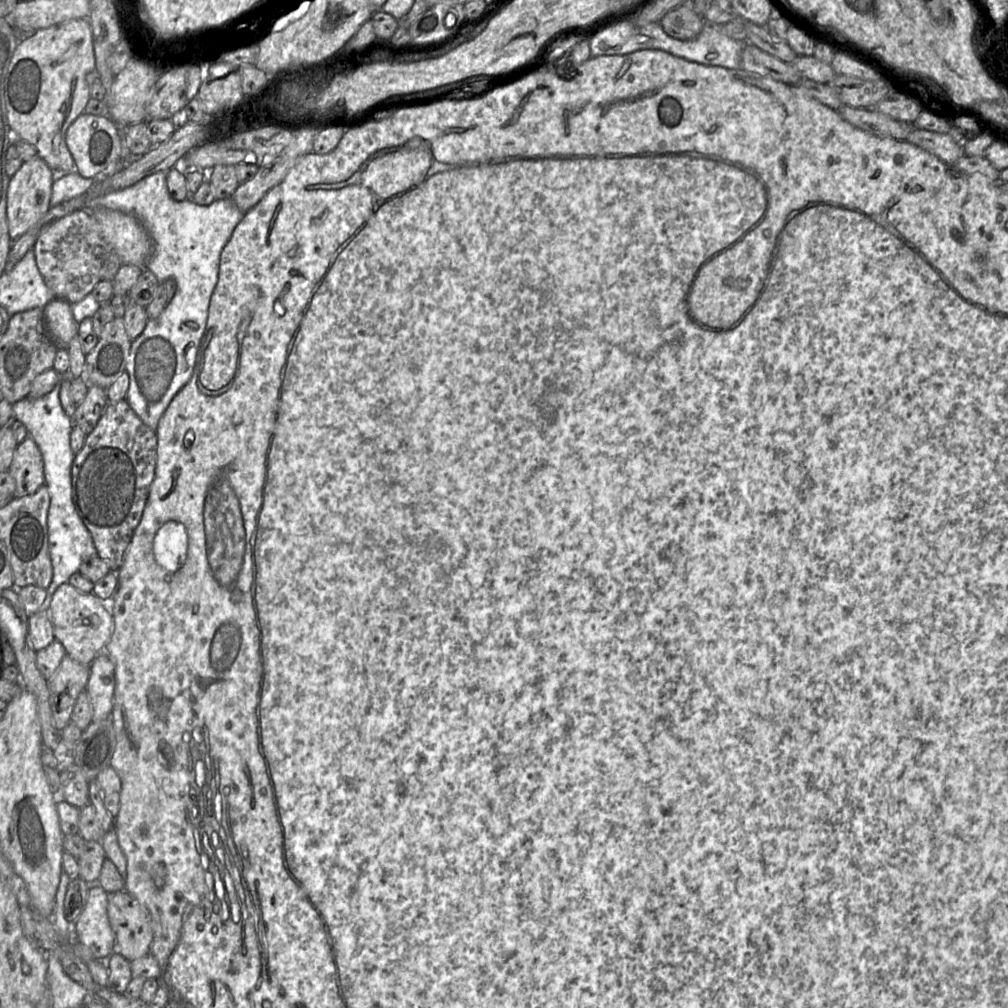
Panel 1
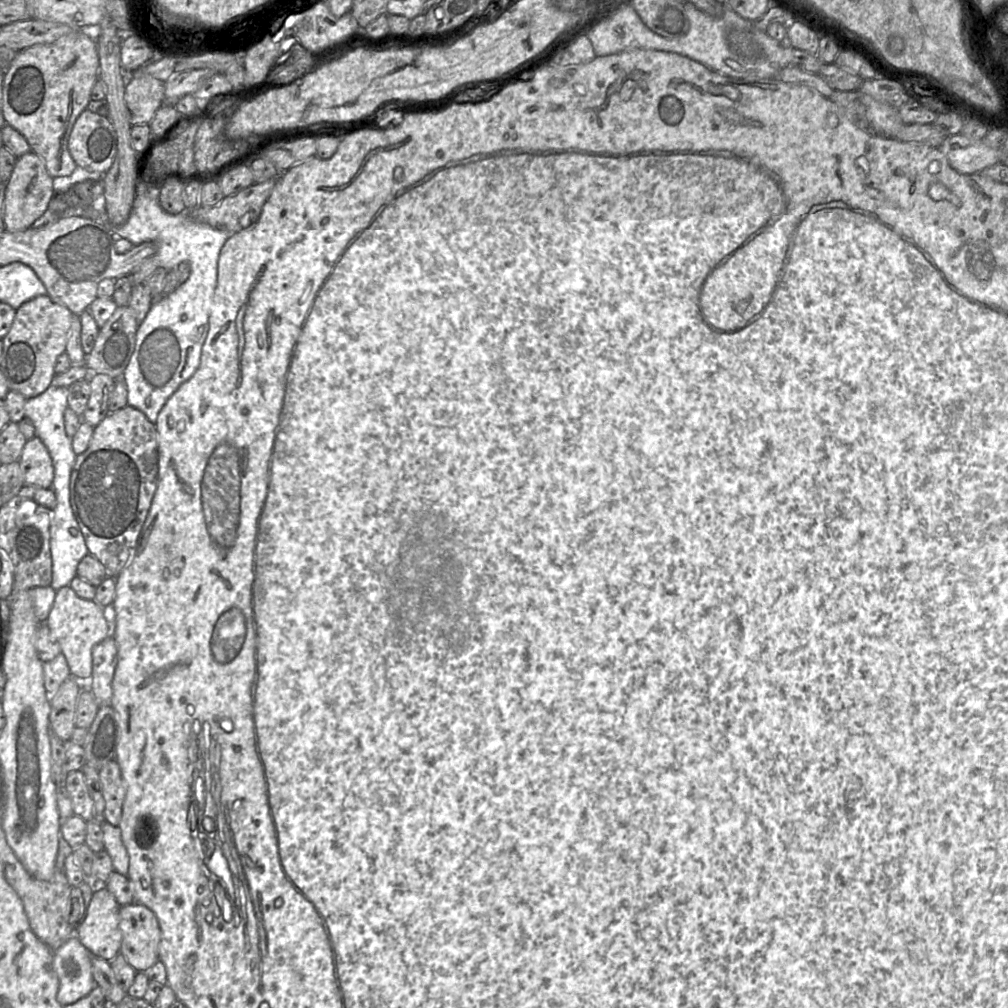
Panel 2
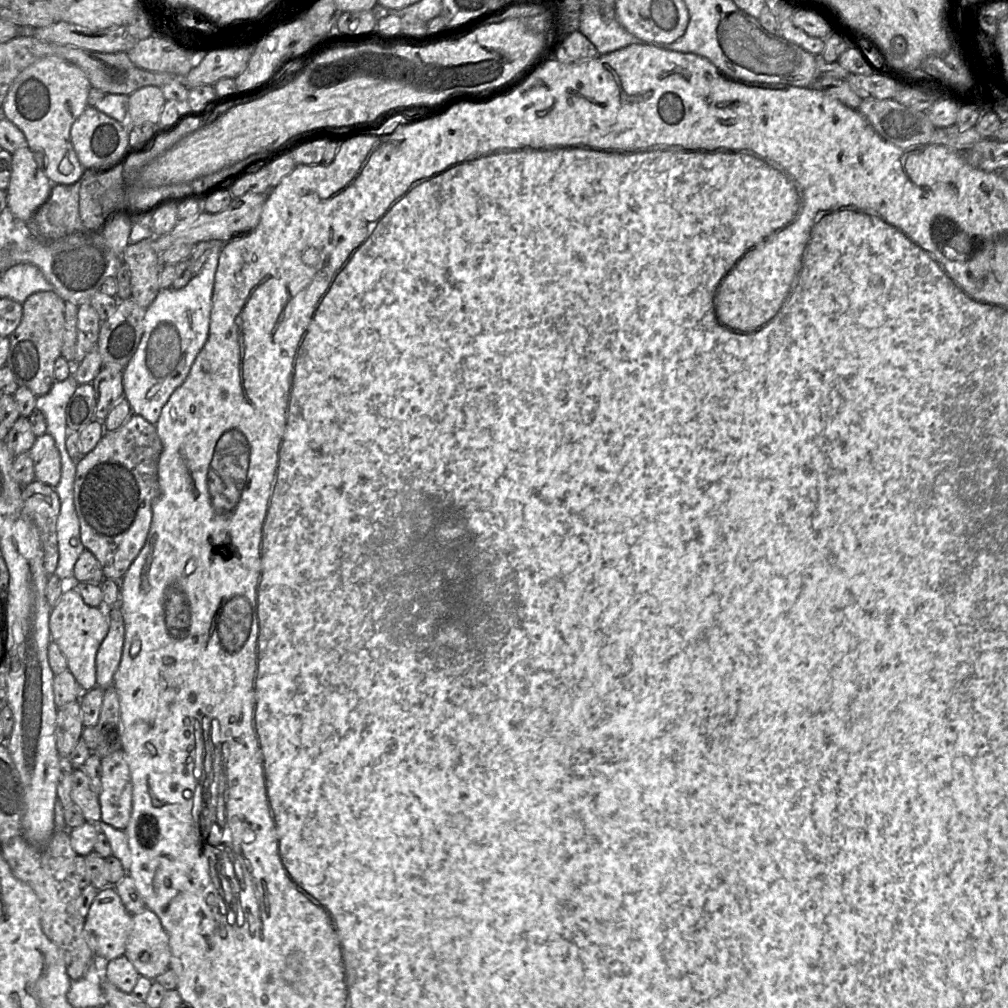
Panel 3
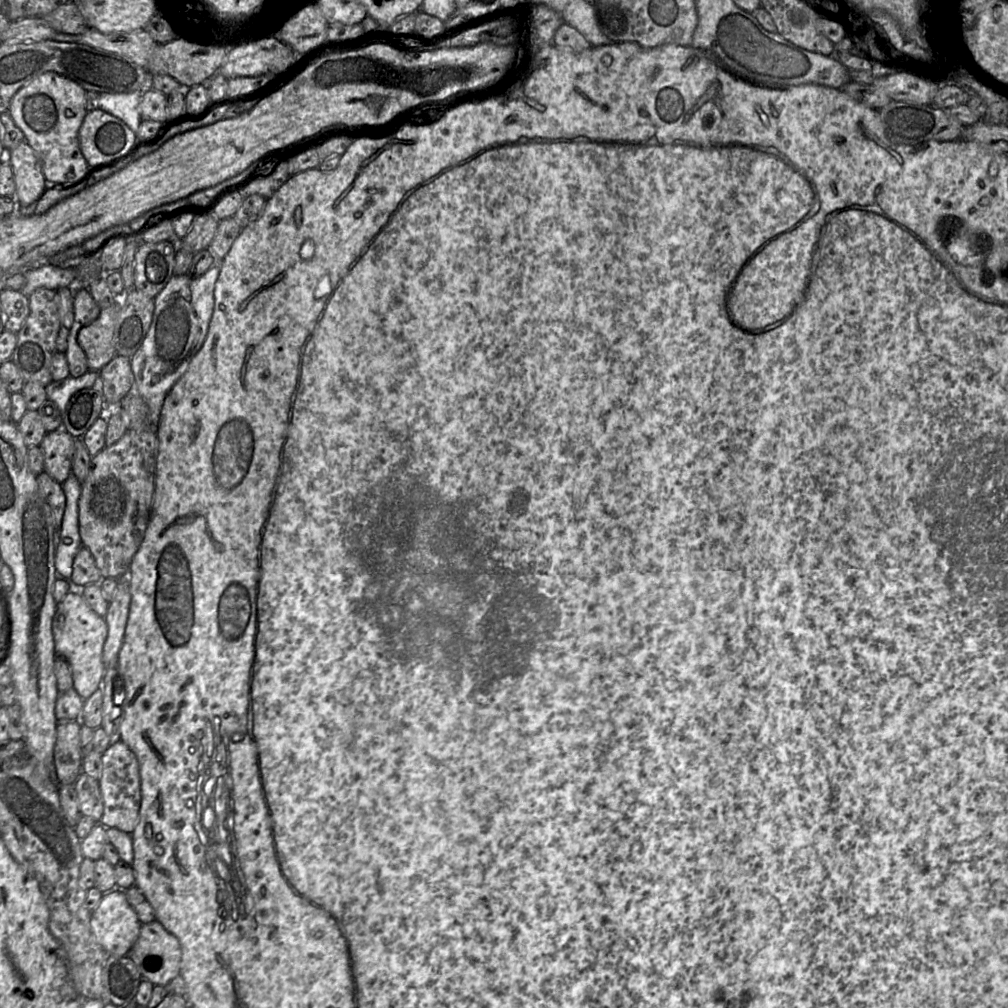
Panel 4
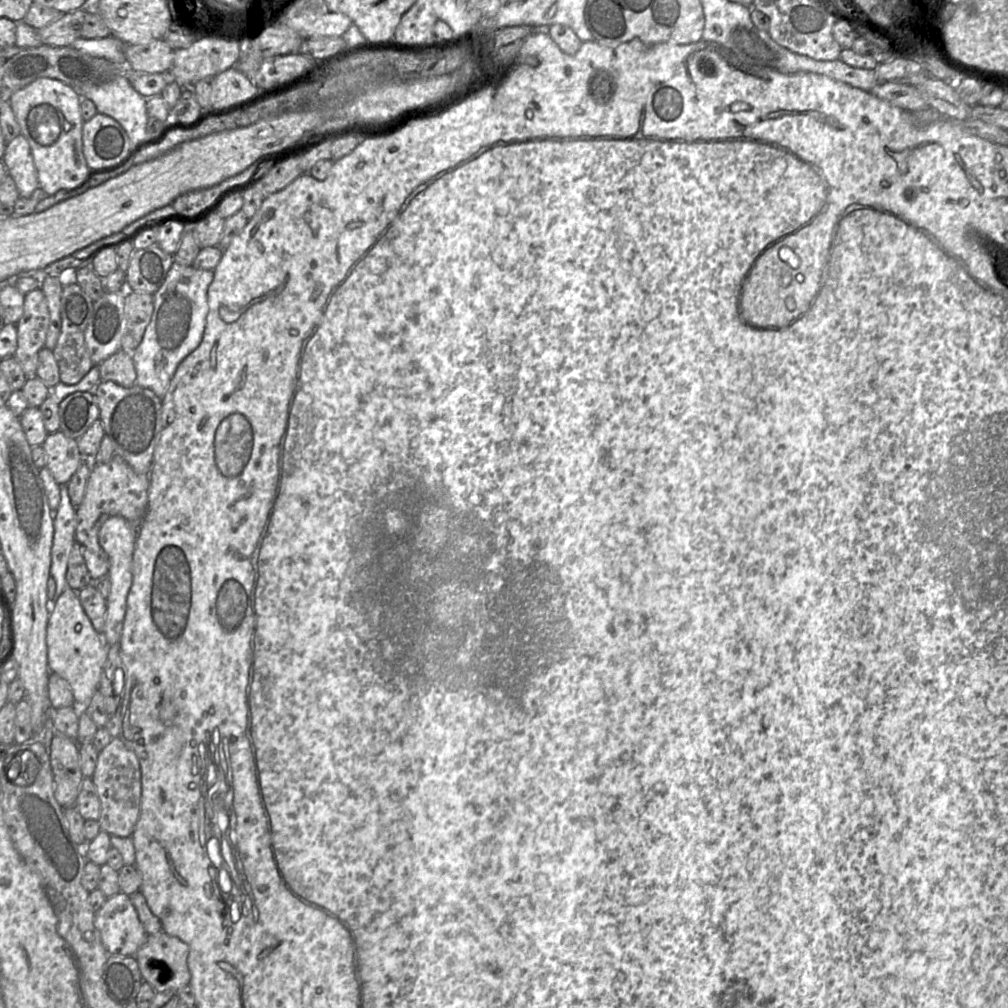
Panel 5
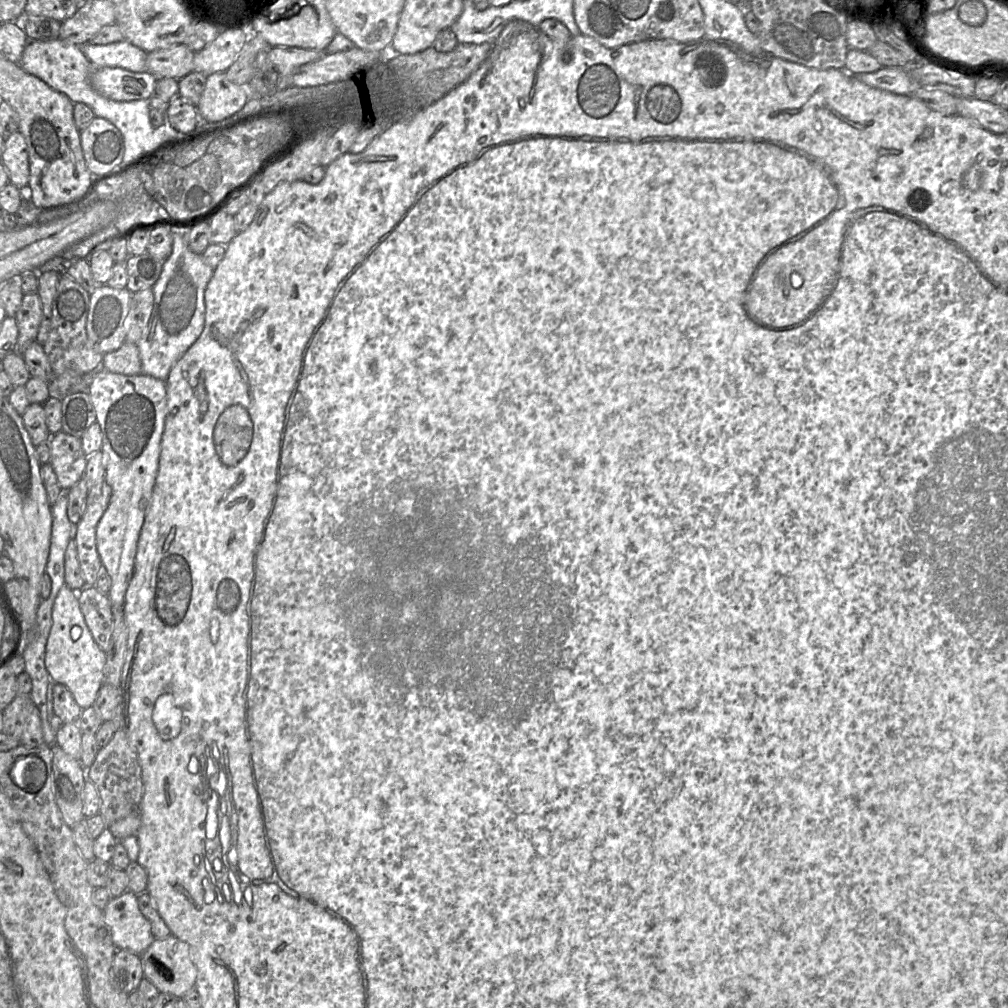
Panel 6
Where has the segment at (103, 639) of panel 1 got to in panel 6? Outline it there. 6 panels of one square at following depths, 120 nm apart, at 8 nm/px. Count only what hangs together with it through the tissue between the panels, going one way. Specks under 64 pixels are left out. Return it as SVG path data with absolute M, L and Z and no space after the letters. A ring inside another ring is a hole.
M63 585L52 607L52 625L46 643L45 666L50 680L63 684L81 709L94 705L104 684L106 652L94 641L80 610L77 592Z

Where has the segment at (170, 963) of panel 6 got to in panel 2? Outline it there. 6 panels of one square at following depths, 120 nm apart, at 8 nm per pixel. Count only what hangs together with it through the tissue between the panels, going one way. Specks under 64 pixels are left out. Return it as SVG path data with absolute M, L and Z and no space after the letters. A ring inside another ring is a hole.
M141 903L120 906L120 953L137 971L143 972L159 960L161 930L155 914Z

